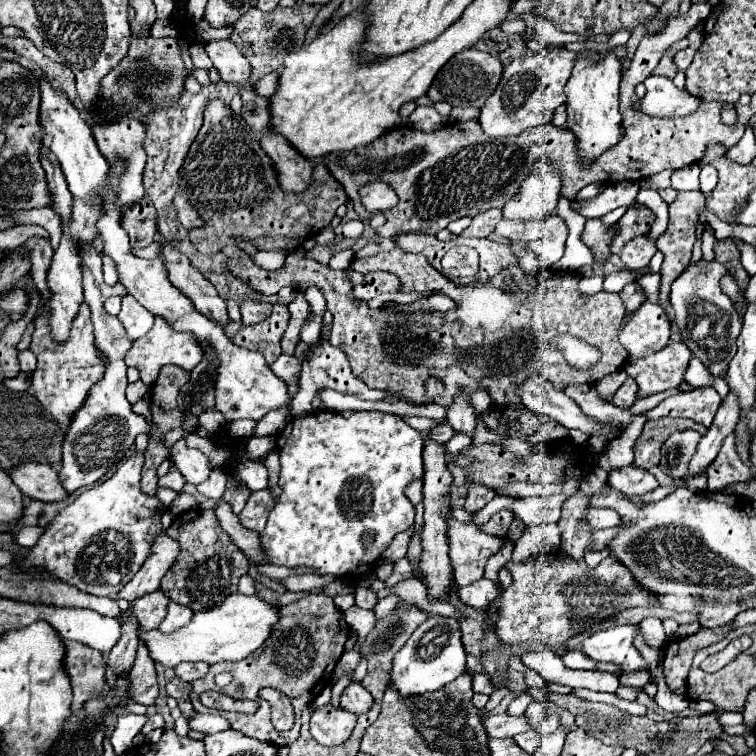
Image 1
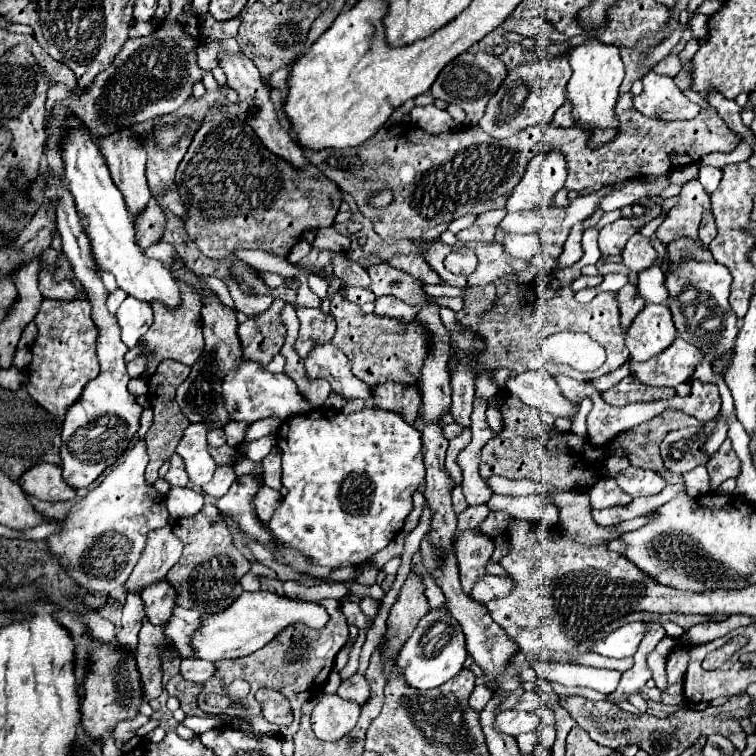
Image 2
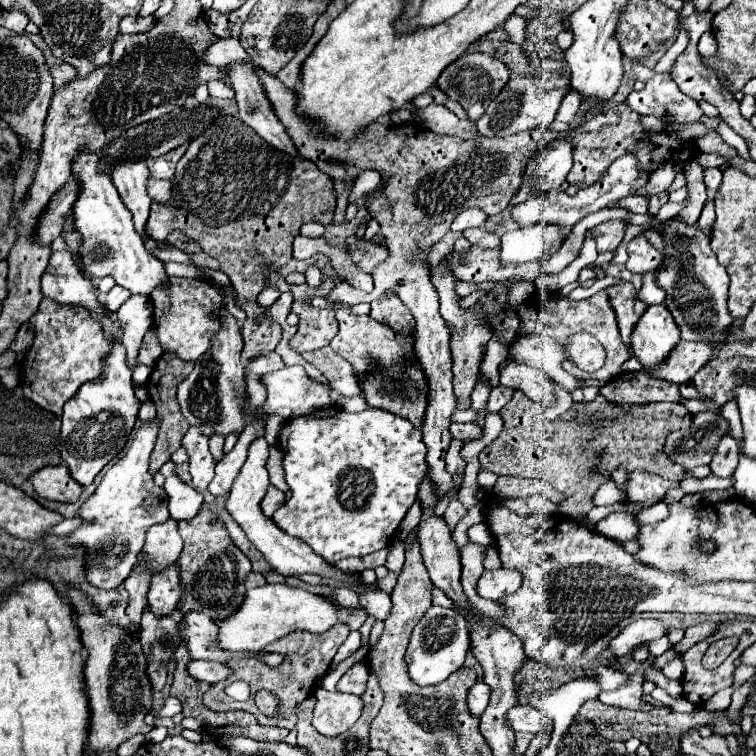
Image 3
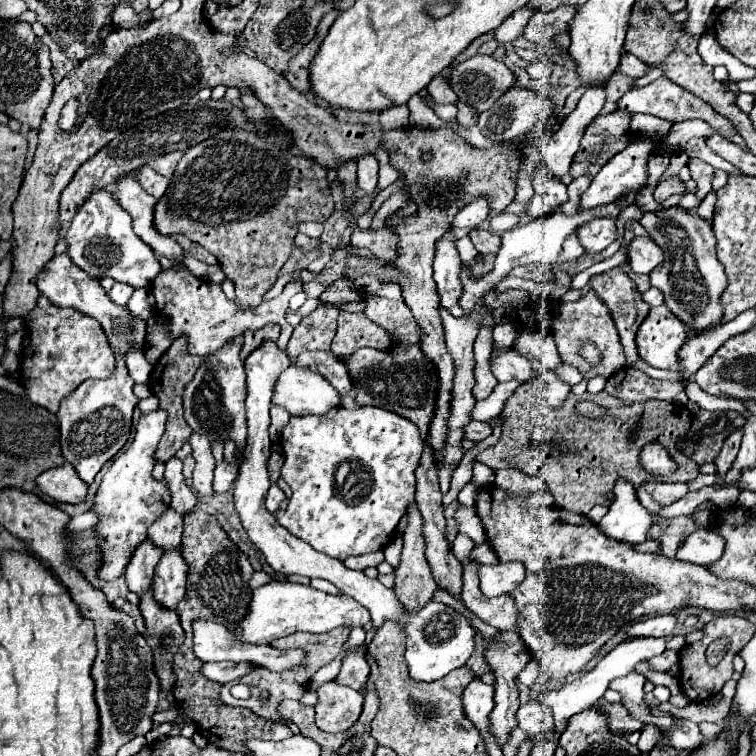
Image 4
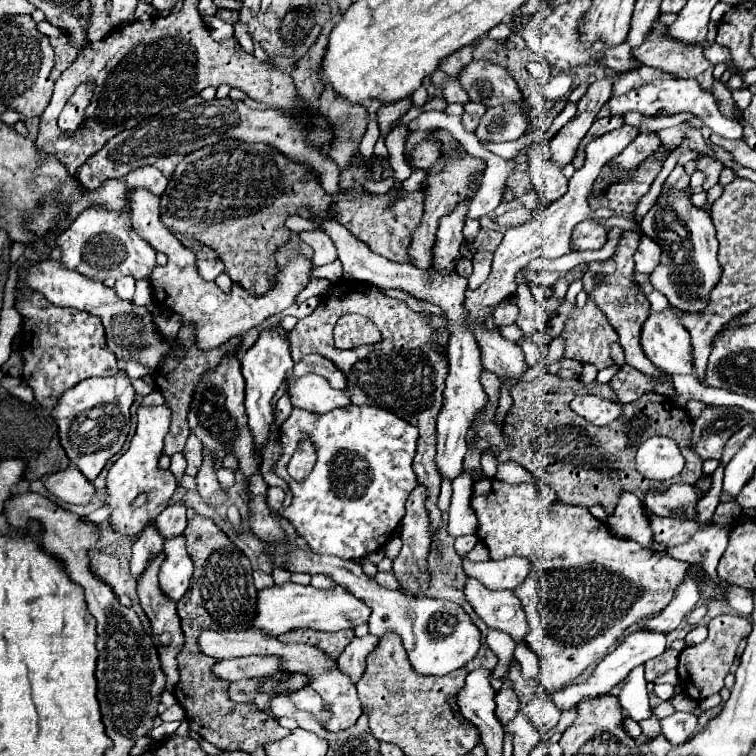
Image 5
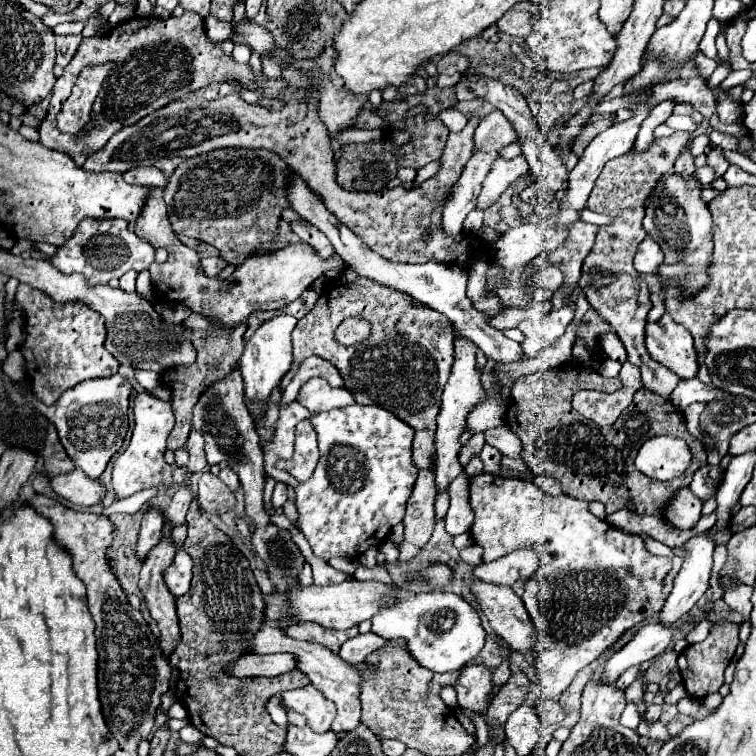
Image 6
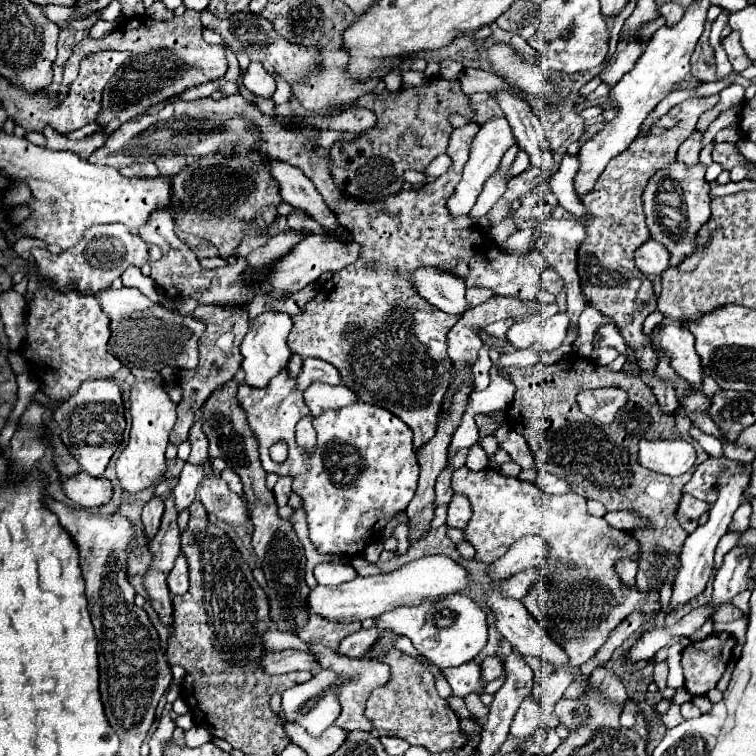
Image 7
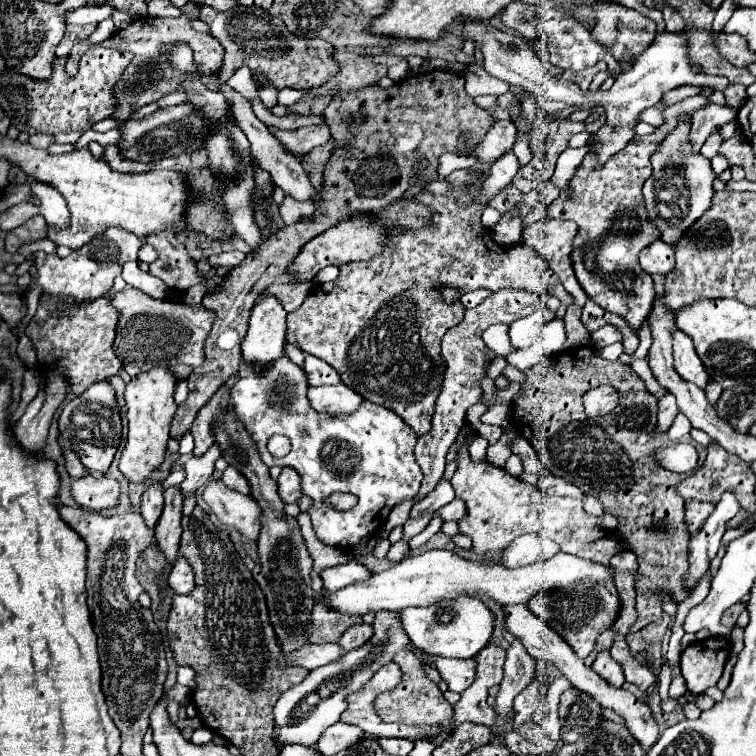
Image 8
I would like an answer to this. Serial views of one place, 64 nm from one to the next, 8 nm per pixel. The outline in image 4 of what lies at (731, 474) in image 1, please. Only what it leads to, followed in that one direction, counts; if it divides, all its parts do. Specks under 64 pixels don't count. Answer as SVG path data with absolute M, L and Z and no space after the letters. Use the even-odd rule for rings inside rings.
M736 430L736 432L732 432L726 440L724 440L724 446L722 446L722 450L720 450L720 454L718 454L718 458L716 458L716 472L720 474L720 476L726 476L726 472L732 468L732 464L734 464L734 460L736 460L736 454L738 454L738 450L740 450L740 440L742 440L742 430Z

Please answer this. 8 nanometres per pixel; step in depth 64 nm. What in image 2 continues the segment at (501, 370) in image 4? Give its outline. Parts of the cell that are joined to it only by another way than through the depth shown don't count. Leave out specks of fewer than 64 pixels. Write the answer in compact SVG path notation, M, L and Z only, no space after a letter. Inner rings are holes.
M528 370L508 380L508 392L518 396L524 404L552 414L554 418L568 418L574 422L578 406L562 396L556 380L544 370Z

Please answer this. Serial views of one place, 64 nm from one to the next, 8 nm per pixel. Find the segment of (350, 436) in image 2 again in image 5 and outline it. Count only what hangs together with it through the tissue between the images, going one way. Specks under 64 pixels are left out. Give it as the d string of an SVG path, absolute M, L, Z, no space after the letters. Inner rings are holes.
M350 404L328 414L312 414L294 408L290 418L280 428L280 444L282 458L276 464L276 474L288 482L294 496L292 504L284 512L280 512L280 516L294 526L296 534L300 534L314 552L332 554L338 558L354 560L374 550L382 550L396 530L398 522L404 518L404 504L410 492L416 488L416 474L412 470L412 460L416 456L418 444L416 426L376 406ZM304 436L312 436L312 444L316 448L316 464L308 480L296 482L286 472L286 464L290 462L296 446Z

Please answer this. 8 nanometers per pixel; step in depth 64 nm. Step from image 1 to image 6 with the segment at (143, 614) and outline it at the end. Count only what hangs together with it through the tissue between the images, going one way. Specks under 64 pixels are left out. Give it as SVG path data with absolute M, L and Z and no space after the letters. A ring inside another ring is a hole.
M184 548L176 550L172 564L164 570L164 584L172 592L172 596L182 596L190 590L192 580L192 558L184 552Z

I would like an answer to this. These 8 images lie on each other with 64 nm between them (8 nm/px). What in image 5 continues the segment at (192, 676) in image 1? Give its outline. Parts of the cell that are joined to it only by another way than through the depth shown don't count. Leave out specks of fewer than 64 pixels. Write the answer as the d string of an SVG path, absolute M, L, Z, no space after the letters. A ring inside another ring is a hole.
M246 656L246 658L232 658L232 660L220 660L212 666L212 674L220 680L236 682L242 678L254 678L254 676L270 676L274 672L280 672L278 668L280 658L274 656Z

